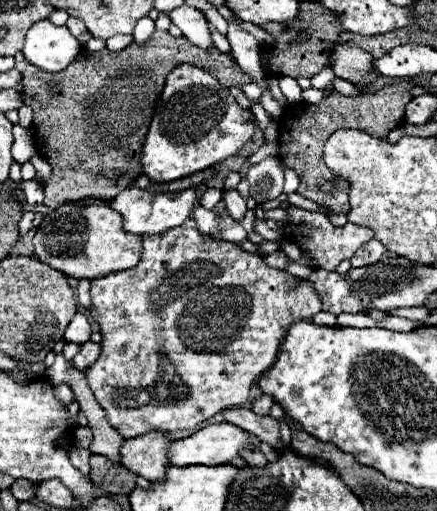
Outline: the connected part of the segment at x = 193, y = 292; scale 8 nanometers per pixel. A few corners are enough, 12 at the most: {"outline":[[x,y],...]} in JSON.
{"outline":[[192,217],[92,279],[122,465],[244,405],[312,281]]}

